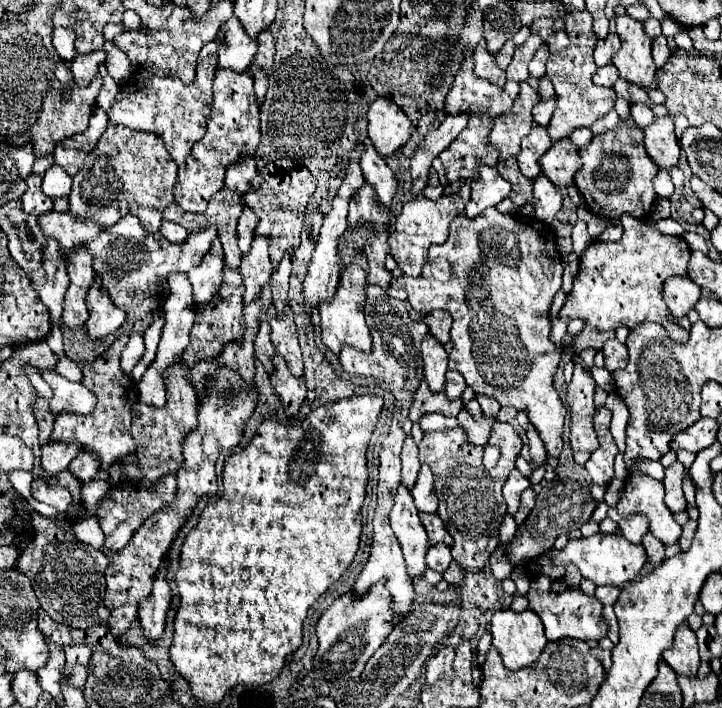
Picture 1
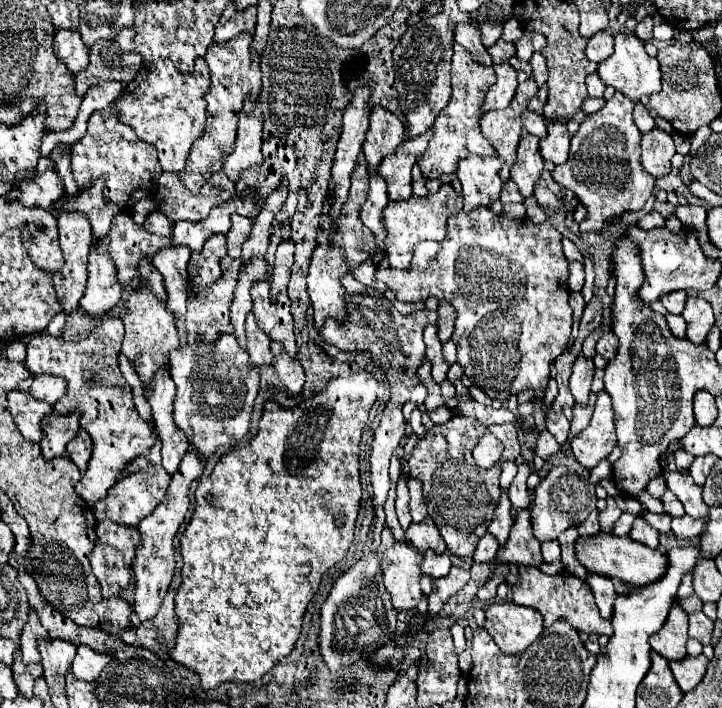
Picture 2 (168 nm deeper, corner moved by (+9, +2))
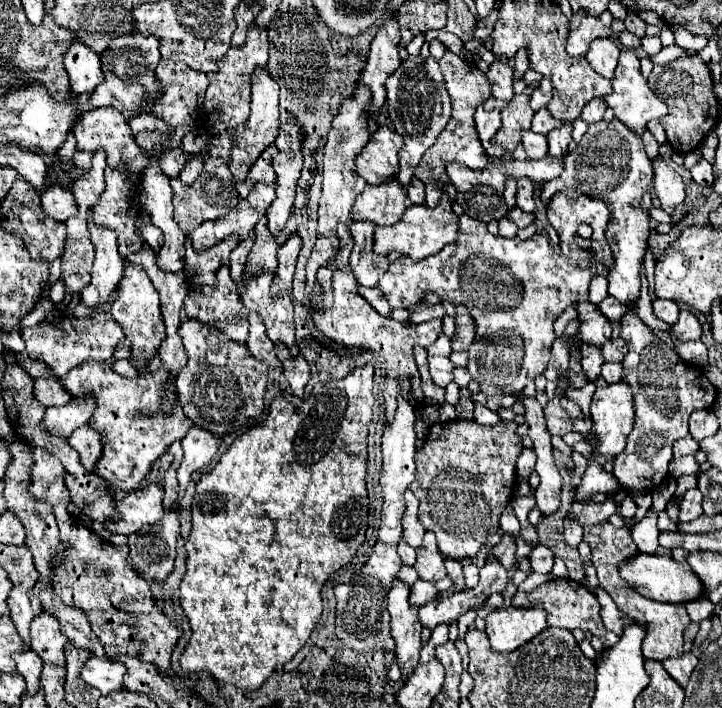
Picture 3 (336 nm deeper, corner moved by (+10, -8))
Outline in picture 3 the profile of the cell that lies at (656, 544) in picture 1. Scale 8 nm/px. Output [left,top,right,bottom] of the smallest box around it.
[632,512,658,554]

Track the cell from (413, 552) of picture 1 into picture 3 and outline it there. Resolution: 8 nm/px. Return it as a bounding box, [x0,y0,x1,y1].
[388,580,422,678]

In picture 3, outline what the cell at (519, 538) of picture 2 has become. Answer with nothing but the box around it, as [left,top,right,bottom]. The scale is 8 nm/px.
[528,544,554,574]

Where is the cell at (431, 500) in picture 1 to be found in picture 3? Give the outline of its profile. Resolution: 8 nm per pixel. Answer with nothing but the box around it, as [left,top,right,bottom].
[402,490,426,548]

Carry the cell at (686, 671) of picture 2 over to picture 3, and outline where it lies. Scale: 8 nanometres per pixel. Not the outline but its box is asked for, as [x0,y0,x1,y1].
[662,652,698,688]

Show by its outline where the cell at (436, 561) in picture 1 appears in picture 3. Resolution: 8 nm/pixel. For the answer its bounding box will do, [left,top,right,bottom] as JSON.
[410,578,452,606]

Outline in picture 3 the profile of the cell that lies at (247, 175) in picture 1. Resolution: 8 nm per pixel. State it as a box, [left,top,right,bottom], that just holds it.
[230,70,278,180]

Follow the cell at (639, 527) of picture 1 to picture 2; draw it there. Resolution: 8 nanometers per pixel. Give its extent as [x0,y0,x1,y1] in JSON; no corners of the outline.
[643,512,671,534]

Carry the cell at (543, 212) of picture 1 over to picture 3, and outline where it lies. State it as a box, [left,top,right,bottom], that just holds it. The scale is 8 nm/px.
[546,190,612,266]

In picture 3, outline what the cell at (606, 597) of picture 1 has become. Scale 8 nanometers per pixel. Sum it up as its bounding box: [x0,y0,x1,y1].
[594,586,632,636]

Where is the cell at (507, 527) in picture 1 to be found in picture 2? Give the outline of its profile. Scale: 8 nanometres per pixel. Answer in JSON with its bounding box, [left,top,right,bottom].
[473,538,499,564]

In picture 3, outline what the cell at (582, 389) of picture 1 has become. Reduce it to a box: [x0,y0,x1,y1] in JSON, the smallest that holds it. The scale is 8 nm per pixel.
[580,344,604,382]

